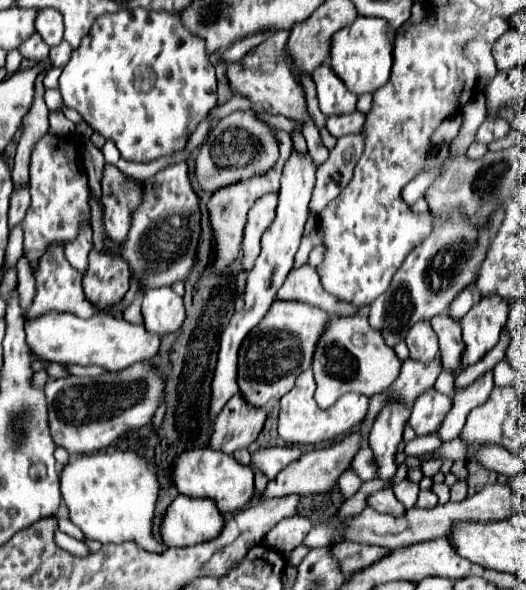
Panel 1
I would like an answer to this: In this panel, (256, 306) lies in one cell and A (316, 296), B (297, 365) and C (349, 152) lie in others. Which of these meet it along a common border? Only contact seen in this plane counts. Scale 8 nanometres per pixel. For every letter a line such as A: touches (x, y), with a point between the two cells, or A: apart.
A: touches (283, 283)
B: touches (242, 342)
C: touches (312, 191)

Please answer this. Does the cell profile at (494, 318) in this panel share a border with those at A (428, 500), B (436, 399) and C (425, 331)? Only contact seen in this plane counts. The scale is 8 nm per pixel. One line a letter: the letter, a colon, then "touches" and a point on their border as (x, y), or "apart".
A: apart
B: apart
C: apart

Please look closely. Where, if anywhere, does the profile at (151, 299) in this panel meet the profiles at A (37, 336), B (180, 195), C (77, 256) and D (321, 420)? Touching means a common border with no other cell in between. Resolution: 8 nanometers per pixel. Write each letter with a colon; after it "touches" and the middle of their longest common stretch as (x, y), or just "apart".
A: touches (150, 332)
B: touches (156, 288)
C: apart
D: apart

